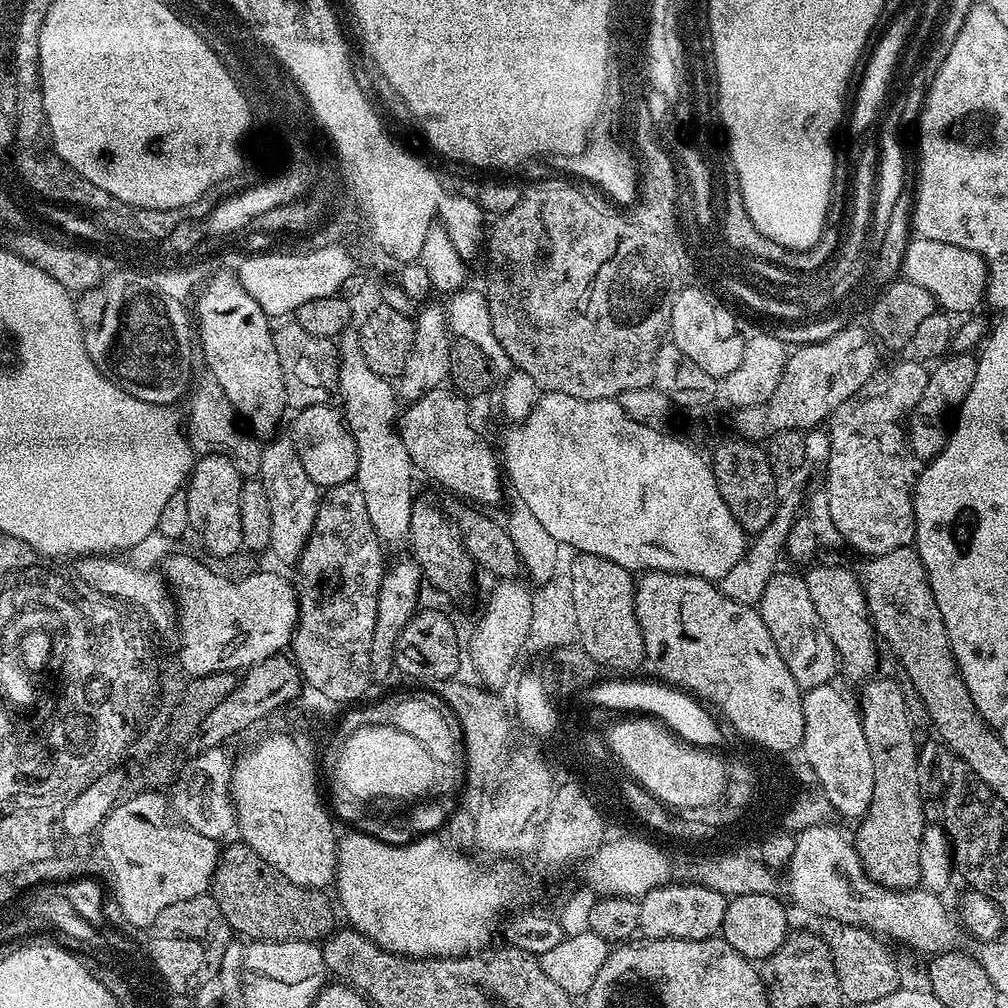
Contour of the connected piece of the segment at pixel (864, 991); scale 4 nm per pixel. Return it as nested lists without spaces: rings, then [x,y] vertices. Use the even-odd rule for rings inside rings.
[[[836,924],[833,929],[832,933],[827,933],[826,939],[834,958],[834,974],[838,974],[840,994],[847,1003],[849,1000],[852,1006],[857,1006],[860,1003],[877,1002],[878,998],[894,994],[901,987],[900,964],[881,937],[875,932],[867,932],[865,928],[849,924]]]

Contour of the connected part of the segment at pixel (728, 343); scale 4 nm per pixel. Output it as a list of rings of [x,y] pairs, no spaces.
[[[685,286],[676,295],[672,307],[672,323],[670,340],[678,346],[682,353],[699,365],[707,374],[723,378],[742,363],[742,350],[746,339],[740,333],[737,313],[727,309],[725,301],[717,298],[711,291],[700,286]]]

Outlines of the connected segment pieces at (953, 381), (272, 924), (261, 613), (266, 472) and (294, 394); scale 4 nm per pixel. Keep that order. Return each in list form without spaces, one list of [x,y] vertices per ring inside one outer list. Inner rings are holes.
[[[952,352],[929,371],[926,390],[922,390],[918,406],[914,406],[906,421],[906,443],[917,461],[932,460],[947,446],[950,417],[959,409],[966,394],[970,394],[974,374],[978,374],[978,359],[972,352]]]
[[[236,842],[221,851],[220,860],[212,875],[210,895],[218,902],[222,918],[226,918],[233,933],[240,932],[245,941],[257,940],[310,940],[323,942],[338,927],[338,912],[333,901],[324,897],[318,888],[307,888],[290,882],[260,858],[243,842]]]
[[[192,556],[166,557],[162,575],[174,589],[178,615],[182,618],[183,631],[178,636],[180,668],[188,678],[215,672],[239,673],[271,656],[281,655],[291,645],[299,622],[299,603],[293,581],[288,576],[279,576],[276,572],[252,572],[241,580],[231,580],[228,576],[219,576],[214,569],[207,568]]]
[[[269,439],[260,449],[262,466],[259,479],[266,487],[270,514],[273,515],[269,551],[271,555],[274,554],[280,561],[290,566],[298,561],[311,534],[317,516],[320,489],[314,482],[310,482],[310,474],[306,474],[302,462],[298,462],[298,454],[294,450],[291,439],[276,439]]]
[[[284,322],[273,331],[274,350],[278,350],[278,363],[282,365],[282,382],[286,386],[287,407],[292,410],[332,404],[339,382],[337,345],[326,338],[314,338],[295,322]]]

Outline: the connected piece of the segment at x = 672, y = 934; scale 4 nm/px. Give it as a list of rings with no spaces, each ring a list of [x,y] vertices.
[[[663,884],[639,897],[639,931],[649,940],[710,940],[723,929],[728,900],[701,884]]]

